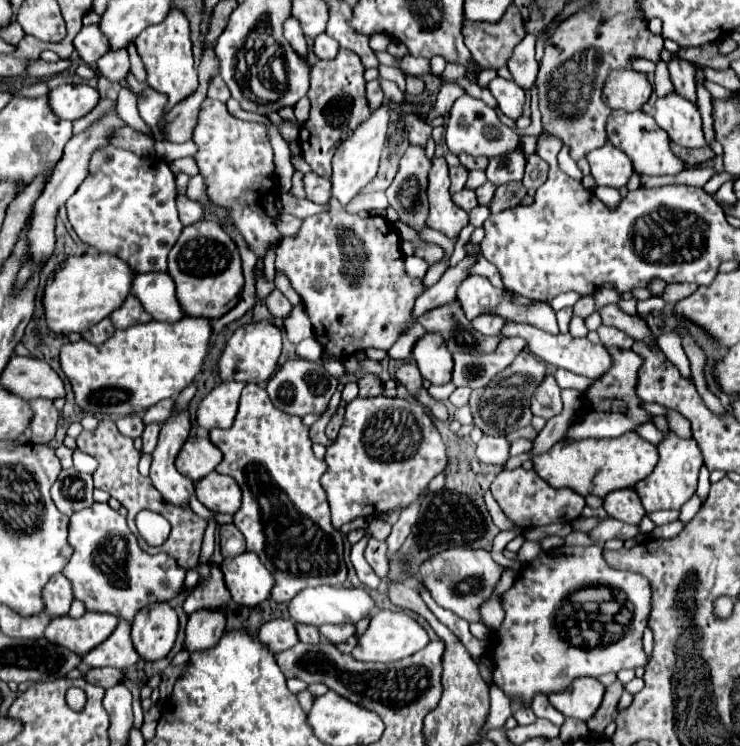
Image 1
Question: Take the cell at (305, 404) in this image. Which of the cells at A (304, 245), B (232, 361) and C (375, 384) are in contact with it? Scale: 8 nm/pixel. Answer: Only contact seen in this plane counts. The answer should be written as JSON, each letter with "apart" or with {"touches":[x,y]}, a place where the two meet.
{"A":{"touches":[327,370]},"B":{"touches":[270,375]},"C":"apart"}

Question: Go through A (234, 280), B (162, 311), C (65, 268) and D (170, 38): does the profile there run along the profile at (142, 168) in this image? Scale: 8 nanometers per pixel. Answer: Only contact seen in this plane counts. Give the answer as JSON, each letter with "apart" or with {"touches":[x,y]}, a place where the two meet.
{"A":{"touches":[171,248]},"B":{"touches":[150,271]},"C":{"touches":[120,259]},"D":"apart"}

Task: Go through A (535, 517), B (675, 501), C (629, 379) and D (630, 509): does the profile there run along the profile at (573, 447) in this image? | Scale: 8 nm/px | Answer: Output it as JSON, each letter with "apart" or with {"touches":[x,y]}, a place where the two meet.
{"A":{"touches":[558,487]},"B":{"touches":[652,469]},"C":{"touches":[600,438]},"D":{"touches":[618,489]}}

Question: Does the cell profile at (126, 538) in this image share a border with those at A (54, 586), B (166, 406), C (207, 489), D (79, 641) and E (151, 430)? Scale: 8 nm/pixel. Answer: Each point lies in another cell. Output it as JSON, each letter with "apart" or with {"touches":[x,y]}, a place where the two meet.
{"A":{"touches":[70,583]},"B":"apart","C":"apart","D":{"touches":[104,612]},"E":"apart"}

